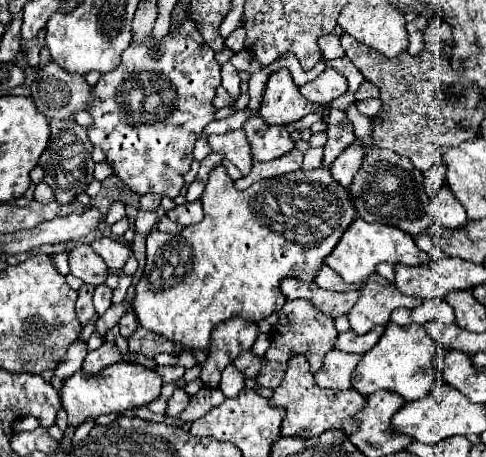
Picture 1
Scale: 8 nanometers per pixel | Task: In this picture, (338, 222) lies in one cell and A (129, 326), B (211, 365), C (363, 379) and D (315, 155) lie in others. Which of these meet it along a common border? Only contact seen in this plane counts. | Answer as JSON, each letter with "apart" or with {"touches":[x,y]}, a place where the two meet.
{"A":{"touches":[136,316]},"B":{"touches":[224,321]},"C":"apart","D":{"touches":[311,169]}}

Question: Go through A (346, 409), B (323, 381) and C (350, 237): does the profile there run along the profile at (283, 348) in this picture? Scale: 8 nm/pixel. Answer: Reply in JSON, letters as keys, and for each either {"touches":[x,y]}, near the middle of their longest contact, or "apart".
{"A":{"touches":[287,366]},"B":{"touches":[323,362]},"C":"apart"}

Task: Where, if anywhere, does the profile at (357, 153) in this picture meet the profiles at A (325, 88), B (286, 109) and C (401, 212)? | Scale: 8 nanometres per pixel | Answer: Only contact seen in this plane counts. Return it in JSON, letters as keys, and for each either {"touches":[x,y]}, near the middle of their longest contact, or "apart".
{"A":"apart","B":"apart","C":{"touches":[363,158]}}

